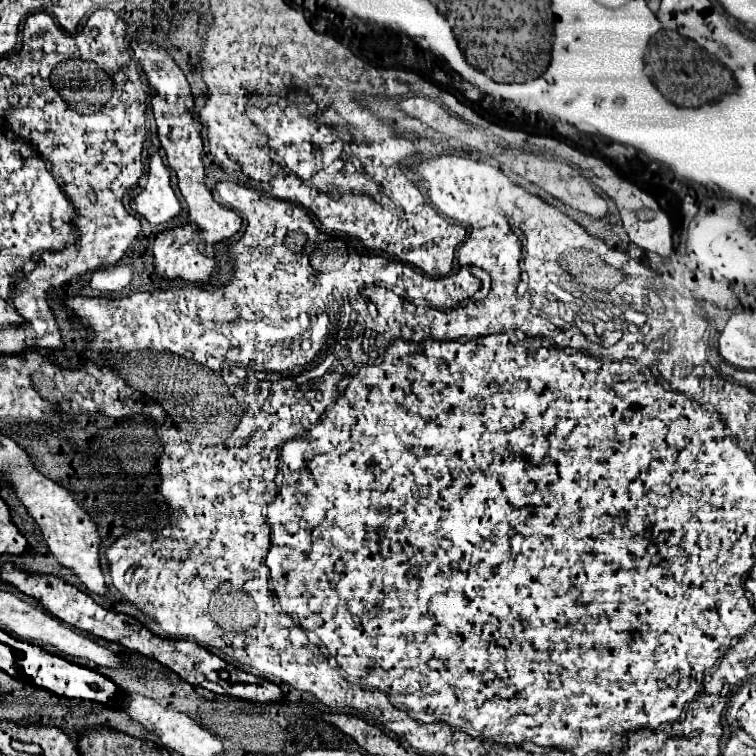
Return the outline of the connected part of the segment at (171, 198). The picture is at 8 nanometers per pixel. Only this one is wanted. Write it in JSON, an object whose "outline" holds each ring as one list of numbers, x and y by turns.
{"outline":[[153,154,149,162,147,186,133,200,133,210,153,226,167,224,181,212,181,204,171,188,169,176,169,168,163,164,161,156]]}

